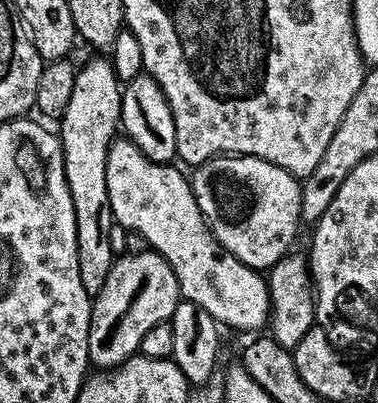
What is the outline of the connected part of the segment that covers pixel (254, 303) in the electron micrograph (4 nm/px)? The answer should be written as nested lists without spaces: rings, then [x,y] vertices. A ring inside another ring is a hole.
[[[118,137],[114,139],[111,146],[109,146],[109,152],[107,153],[107,197],[111,201],[111,213],[116,223],[123,225],[128,231],[134,231],[135,233],[141,234],[146,238],[148,246],[152,250],[159,252],[164,259],[169,262],[171,269],[175,273],[177,278],[177,284],[181,290],[182,300],[191,302],[195,304],[196,307],[202,307],[202,309],[208,313],[213,319],[216,319],[218,324],[224,325],[225,323],[229,327],[238,327],[241,331],[253,331],[249,333],[257,333],[257,331],[266,326],[269,321],[269,284],[267,282],[266,276],[260,271],[256,271],[254,267],[248,267],[243,265],[239,261],[239,257],[235,257],[227,249],[223,249],[219,245],[219,241],[215,241],[215,237],[209,232],[209,224],[205,222],[203,213],[199,209],[199,205],[195,201],[193,196],[193,185],[188,178],[185,179],[176,171],[176,166],[170,165],[168,163],[156,163],[151,161],[147,157],[143,157],[143,153],[139,153],[139,149],[132,143],[131,140]]]

